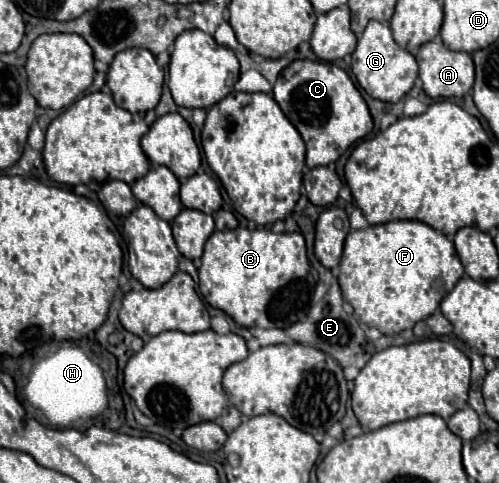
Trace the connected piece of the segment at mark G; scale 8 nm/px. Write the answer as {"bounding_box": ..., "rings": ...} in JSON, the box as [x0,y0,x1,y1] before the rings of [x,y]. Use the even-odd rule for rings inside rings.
{"bounding_box":[352,20,418,102],"rings":[[[370,20],[362,36],[358,38],[356,50],[352,52],[352,72],[358,84],[372,98],[382,102],[398,102],[402,96],[406,96],[412,90],[414,80],[418,76],[418,62],[408,50],[400,48],[394,42],[388,22]]]}

